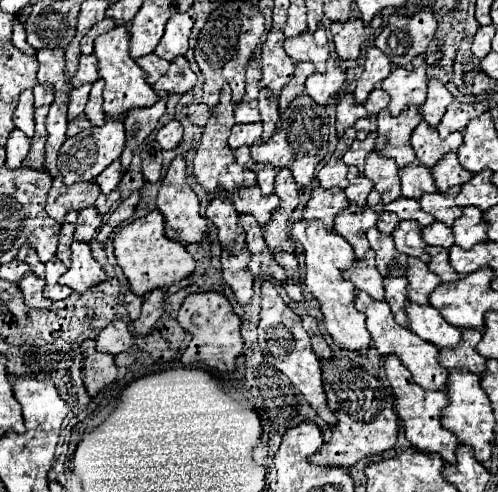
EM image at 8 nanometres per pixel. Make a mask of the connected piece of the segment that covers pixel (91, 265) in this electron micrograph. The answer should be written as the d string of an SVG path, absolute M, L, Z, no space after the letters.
M72 242L70 250L72 250L72 264L70 264L68 272L58 280L60 284L64 284L64 286L82 294L88 288L92 288L96 284L102 284L106 280L106 272L92 258L92 252L90 252L88 244Z

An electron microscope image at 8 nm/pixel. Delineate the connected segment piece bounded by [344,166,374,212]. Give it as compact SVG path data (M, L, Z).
M354 166L348 168L348 188L344 190L346 196L348 196L348 202L350 202L350 210L356 212L356 210L362 210L366 208L366 198L368 198L368 192L372 190L372 182L360 174L360 170L356 170Z

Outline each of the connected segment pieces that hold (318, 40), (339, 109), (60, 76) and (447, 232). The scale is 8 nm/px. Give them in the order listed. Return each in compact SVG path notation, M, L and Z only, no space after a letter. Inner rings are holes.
M322 24L318 26L318 30L314 34L304 32L296 38L286 38L284 48L292 56L294 62L308 60L316 66L318 72L326 70L326 60L328 60L330 48L328 48L328 36L326 36L326 30Z
M346 94L336 106L336 130L338 130L338 136L342 136L346 128L354 126L354 122L358 118L366 118L366 116L368 116L366 108L362 104L356 104L352 94Z
M42 48L38 50L38 82L40 84L52 84L54 94L60 92L60 88L70 88L70 84L64 84L64 50L62 48Z
M434 222L430 226L424 226L422 228L422 238L426 244L430 246L442 246L442 248L450 248L454 244L454 234L452 234L452 228L440 224L440 222Z

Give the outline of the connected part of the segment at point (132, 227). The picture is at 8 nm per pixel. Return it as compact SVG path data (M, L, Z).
M158 210L150 212L148 216L126 224L114 238L114 256L118 266L122 268L124 276L130 282L130 290L136 296L144 296L156 288L166 290L172 284L178 284L182 278L194 272L194 258L188 250L174 240L164 236L164 220Z

